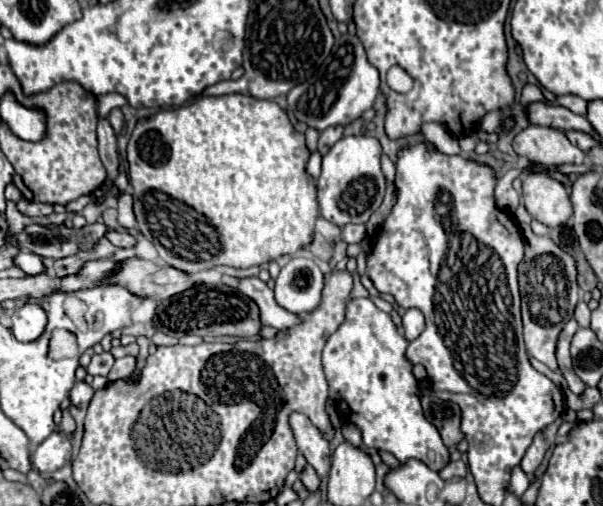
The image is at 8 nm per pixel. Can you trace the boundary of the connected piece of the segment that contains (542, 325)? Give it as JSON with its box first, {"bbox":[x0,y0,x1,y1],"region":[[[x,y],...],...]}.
{"bbox":[519,224,579,370],"region":[[[527,224],[521,226],[523,230],[523,240],[525,240],[525,258],[523,264],[519,264],[519,288],[521,288],[521,312],[523,312],[523,334],[525,334],[525,346],[527,352],[543,362],[547,368],[557,370],[557,358],[555,358],[555,340],[567,324],[567,320],[573,318],[575,304],[579,300],[579,286],[577,286],[577,270],[575,270],[575,260],[563,252],[551,238],[535,236]]]}

